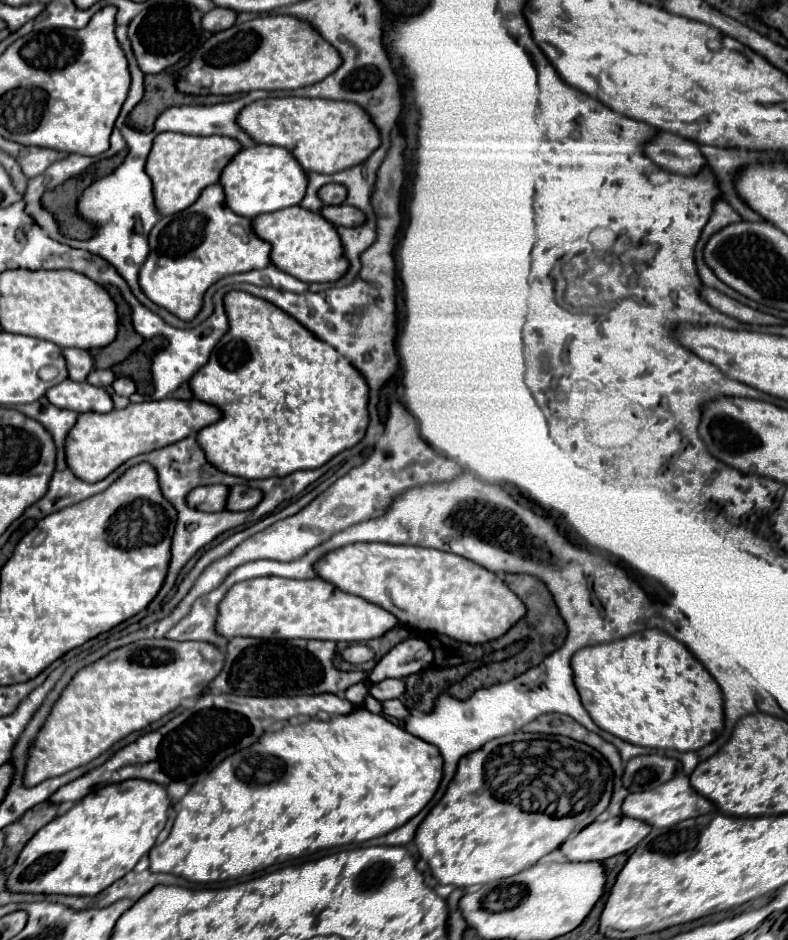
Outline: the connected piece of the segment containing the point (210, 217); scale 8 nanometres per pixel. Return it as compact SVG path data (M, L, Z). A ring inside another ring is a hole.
M212 184L190 208L158 220L150 232L150 254L140 270L140 286L154 304L182 320L194 320L202 310L204 292L214 282L228 274L266 268L270 250L272 246L254 232L252 220L234 214L226 206L224 188Z

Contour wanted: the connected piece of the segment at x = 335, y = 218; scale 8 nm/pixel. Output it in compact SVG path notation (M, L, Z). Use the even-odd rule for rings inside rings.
M340 204L340 206L324 206L320 210L320 214L330 220L334 226L360 226L364 224L366 216L364 212L360 212L358 208L354 206L348 206L348 204Z

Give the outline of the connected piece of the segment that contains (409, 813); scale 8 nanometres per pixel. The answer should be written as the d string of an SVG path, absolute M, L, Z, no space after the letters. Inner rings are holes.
M360 682L348 688L345 692L345 698L354 704L354 710L350 714L344 716L332 716L328 722L320 722L320 720L310 720L298 726L284 726L276 732L268 732L264 734L256 744L234 752L232 756L228 756L224 762L220 762L208 778L196 782L190 792L174 804L176 810L176 820L174 826L170 830L170 836L160 844L154 846L150 850L150 870L152 872L166 872L166 874L174 874L174 876L182 876L186 880L196 880L196 882L218 882L218 880L230 880L230 878L240 878L240 876L248 876L254 874L258 870L264 870L272 864L284 862L284 860L292 860L298 856L306 856L312 852L318 852L322 848L332 848L332 846L344 846L350 843L362 843L370 838L378 838L384 836L396 828L400 828L402 824L406 824L410 818L414 818L434 796L440 780L442 780L442 756L440 750L416 736L412 736L410 732L402 730L400 726L392 724L390 720L386 720L382 714L372 714L364 708L364 698L369 693L366 683Z

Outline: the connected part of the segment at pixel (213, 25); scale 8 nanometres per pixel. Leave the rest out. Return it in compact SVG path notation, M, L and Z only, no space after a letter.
M214 8L214 10L210 10L208 14L204 14L202 26L204 26L204 30L220 32L220 30L230 28L230 26L236 22L236 16L238 16L238 14L232 12L230 8Z

